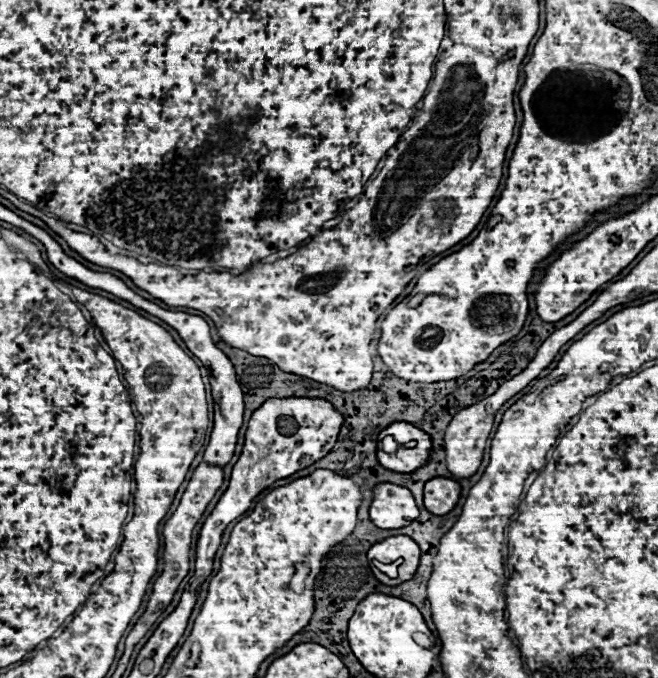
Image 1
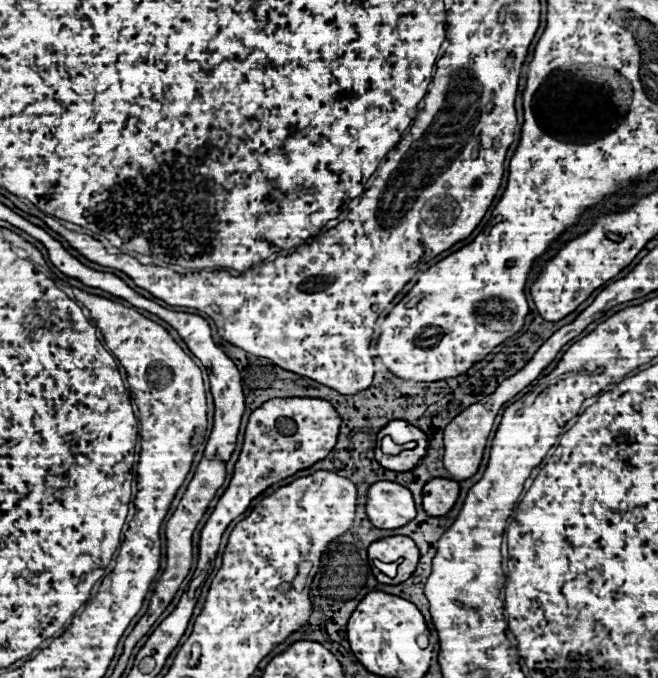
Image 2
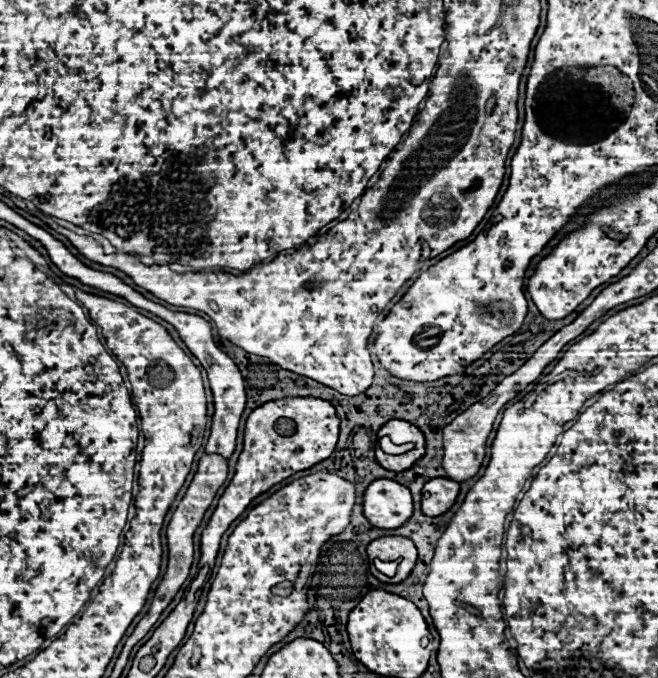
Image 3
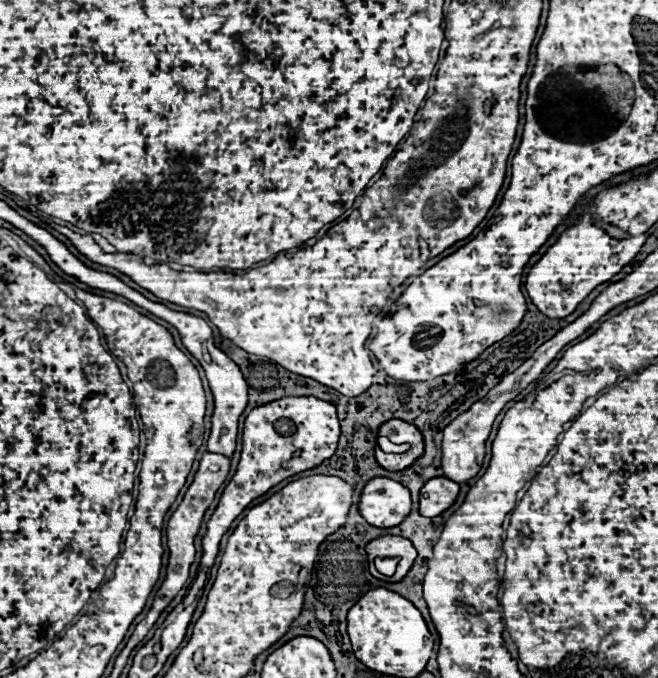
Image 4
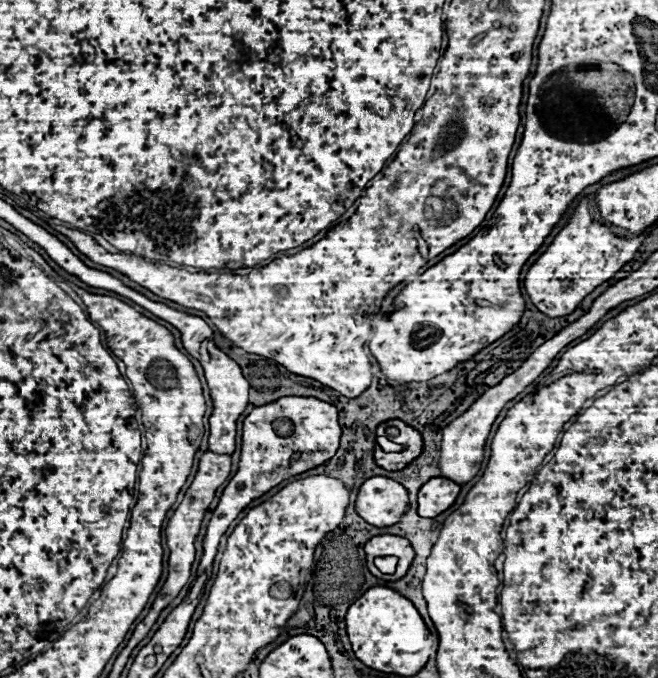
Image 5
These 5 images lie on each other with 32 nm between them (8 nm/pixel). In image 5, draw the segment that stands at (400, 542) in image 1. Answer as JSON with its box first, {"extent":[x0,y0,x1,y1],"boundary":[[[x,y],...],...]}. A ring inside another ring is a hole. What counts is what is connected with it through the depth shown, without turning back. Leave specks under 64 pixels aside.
{"extent":[364,534,414,582],"boundary":[[[390,534],[374,536],[370,542],[366,542],[364,550],[366,550],[366,560],[368,560],[370,572],[376,578],[382,578],[386,582],[400,580],[408,572],[412,560],[414,560],[414,548],[410,546],[410,542],[406,538],[400,538],[400,536],[390,536]],[[376,556],[398,556],[398,568],[396,568],[396,572],[394,574],[382,574],[382,572],[378,572],[374,562],[372,562]]]}

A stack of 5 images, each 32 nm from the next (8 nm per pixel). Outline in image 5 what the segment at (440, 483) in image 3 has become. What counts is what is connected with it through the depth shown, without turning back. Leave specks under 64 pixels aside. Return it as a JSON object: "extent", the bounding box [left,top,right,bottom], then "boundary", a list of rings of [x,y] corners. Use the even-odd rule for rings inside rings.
{"extent":[418,478,460,518],"boundary":[[[430,478],[418,494],[418,514],[424,518],[436,518],[444,510],[448,510],[460,492],[456,482],[448,478]]]}

